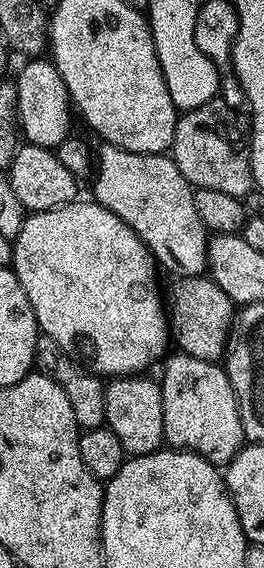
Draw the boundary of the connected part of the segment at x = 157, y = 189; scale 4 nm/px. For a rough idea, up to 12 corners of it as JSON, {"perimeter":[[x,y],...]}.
{"perimeter":[[110,144],[94,201],[171,276],[207,270],[195,190],[167,154]]}

